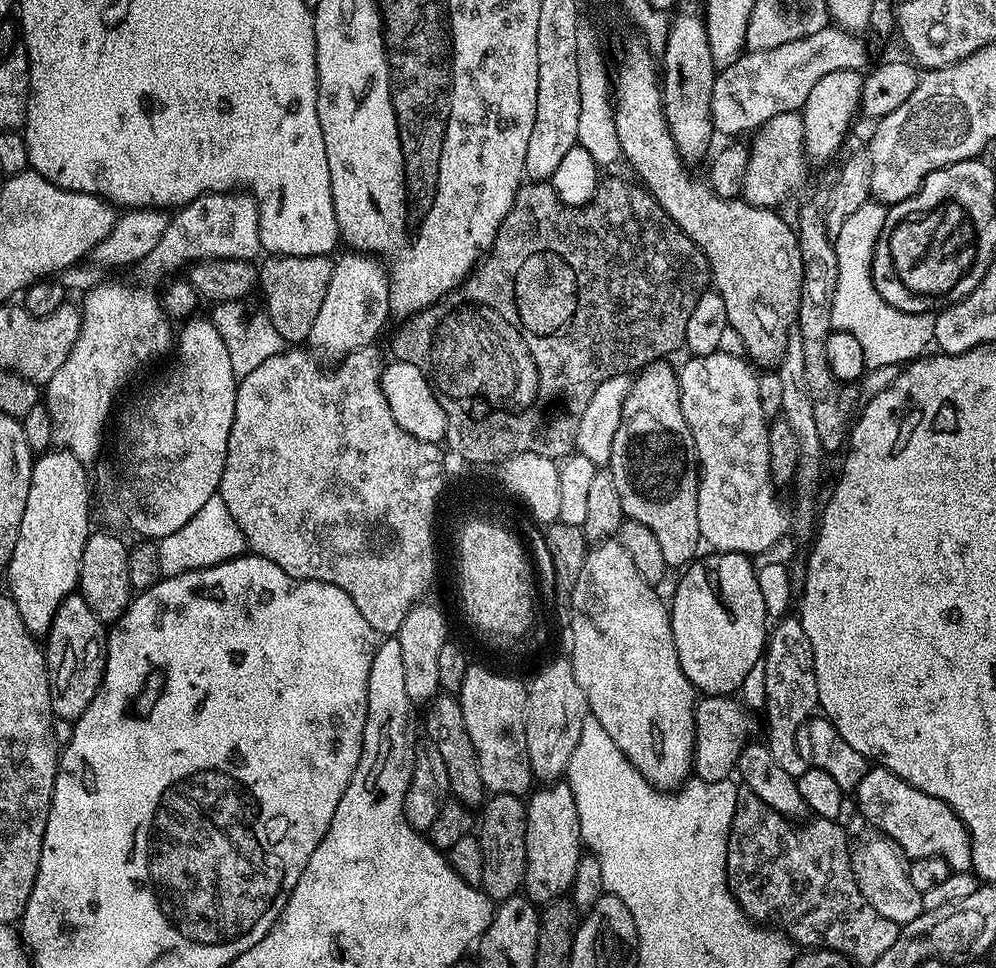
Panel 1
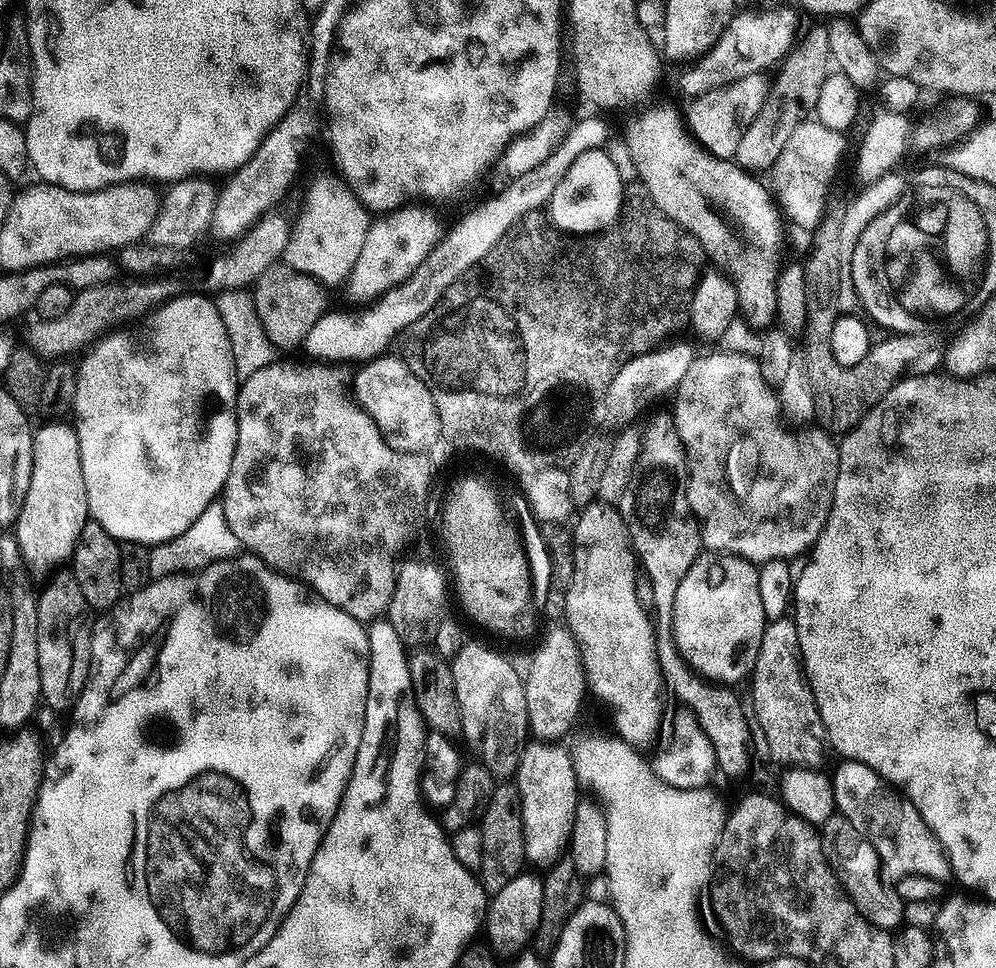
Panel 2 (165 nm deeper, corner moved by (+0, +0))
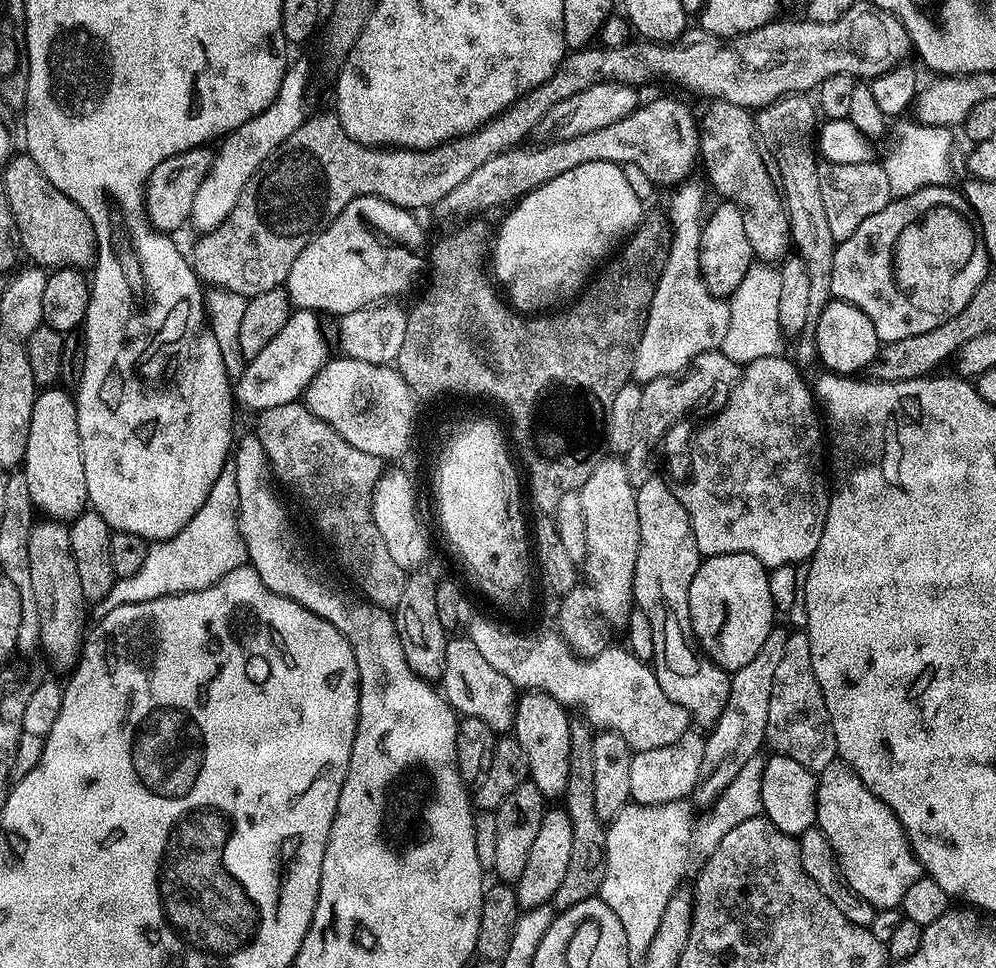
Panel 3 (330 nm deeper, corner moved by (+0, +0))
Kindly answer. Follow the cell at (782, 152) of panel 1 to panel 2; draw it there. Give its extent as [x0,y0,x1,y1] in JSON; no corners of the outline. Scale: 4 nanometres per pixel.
[771,118,848,230]

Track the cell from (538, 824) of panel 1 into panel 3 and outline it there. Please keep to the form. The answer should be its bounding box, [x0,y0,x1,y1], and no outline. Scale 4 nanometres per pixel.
[514,691,571,797]

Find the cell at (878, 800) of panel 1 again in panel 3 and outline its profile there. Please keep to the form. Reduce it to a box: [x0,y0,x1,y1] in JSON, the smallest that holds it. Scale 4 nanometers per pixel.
[815,758,922,908]

